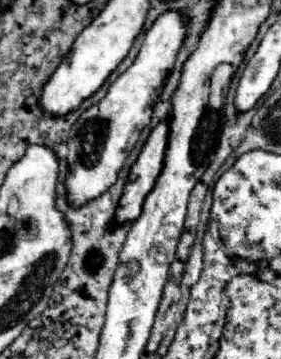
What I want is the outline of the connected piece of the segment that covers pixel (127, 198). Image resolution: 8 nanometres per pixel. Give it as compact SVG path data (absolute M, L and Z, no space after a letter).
M162 121L152 129L136 163L130 169L124 193L120 197L120 203L118 203L114 221L112 221L114 227L124 225L128 221L136 221L140 217L144 197L150 193L156 177L162 171L166 139L168 139L168 123Z

